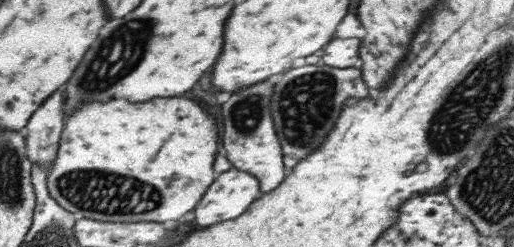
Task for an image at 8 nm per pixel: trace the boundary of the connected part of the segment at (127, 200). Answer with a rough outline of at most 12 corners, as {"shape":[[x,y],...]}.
{"shape":[[84,103],[47,171],[74,217],[180,219],[214,181],[214,115]]}

